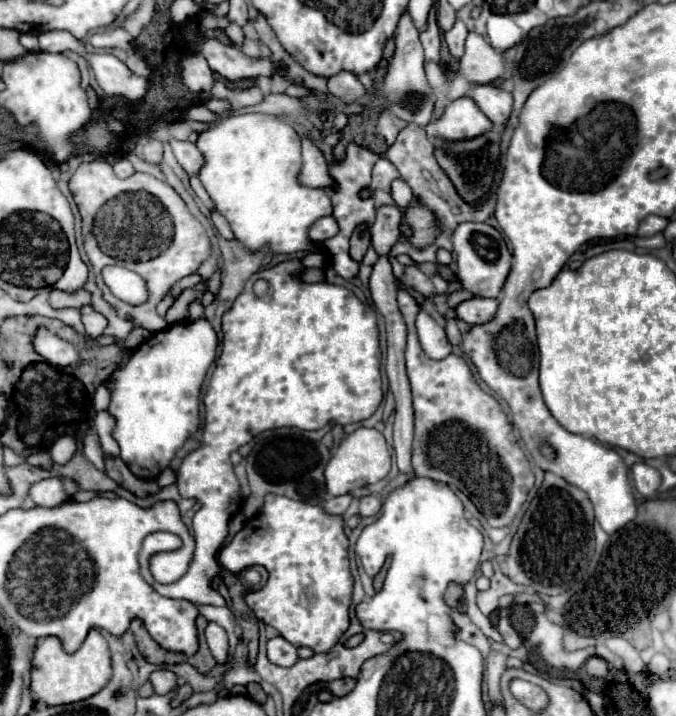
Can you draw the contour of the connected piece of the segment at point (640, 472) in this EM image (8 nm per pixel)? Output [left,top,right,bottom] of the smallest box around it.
[632,462,660,498]

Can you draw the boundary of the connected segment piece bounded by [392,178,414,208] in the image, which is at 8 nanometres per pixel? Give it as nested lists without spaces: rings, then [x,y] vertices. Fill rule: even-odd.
[[[396,178],[394,182],[392,182],[392,198],[396,200],[396,204],[398,204],[400,208],[406,208],[406,206],[410,204],[410,198],[414,198],[414,196],[412,196],[412,190],[410,190],[410,188],[404,188],[406,182],[400,180],[400,178]],[[394,182],[398,182],[402,188],[396,190],[396,188],[394,188]]]

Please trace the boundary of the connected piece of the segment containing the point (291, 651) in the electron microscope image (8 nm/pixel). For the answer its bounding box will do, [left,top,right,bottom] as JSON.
[268,636,298,666]

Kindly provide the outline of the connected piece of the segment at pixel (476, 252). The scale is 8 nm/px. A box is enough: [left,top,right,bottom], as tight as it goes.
[450,222,510,298]

